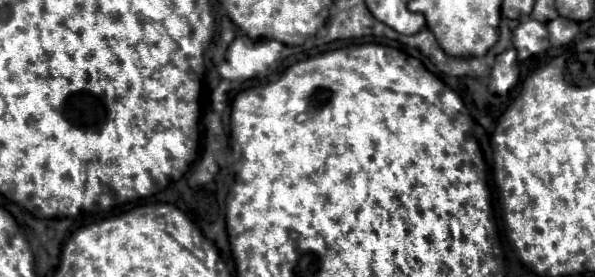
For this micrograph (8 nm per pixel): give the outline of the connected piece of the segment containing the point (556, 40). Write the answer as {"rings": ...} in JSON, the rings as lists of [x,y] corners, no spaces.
{"rings":[[[556,17],[546,27],[548,27],[548,33],[550,33],[550,43],[554,47],[568,45],[578,33],[578,23],[574,23],[572,19],[566,19],[566,17]]]}

